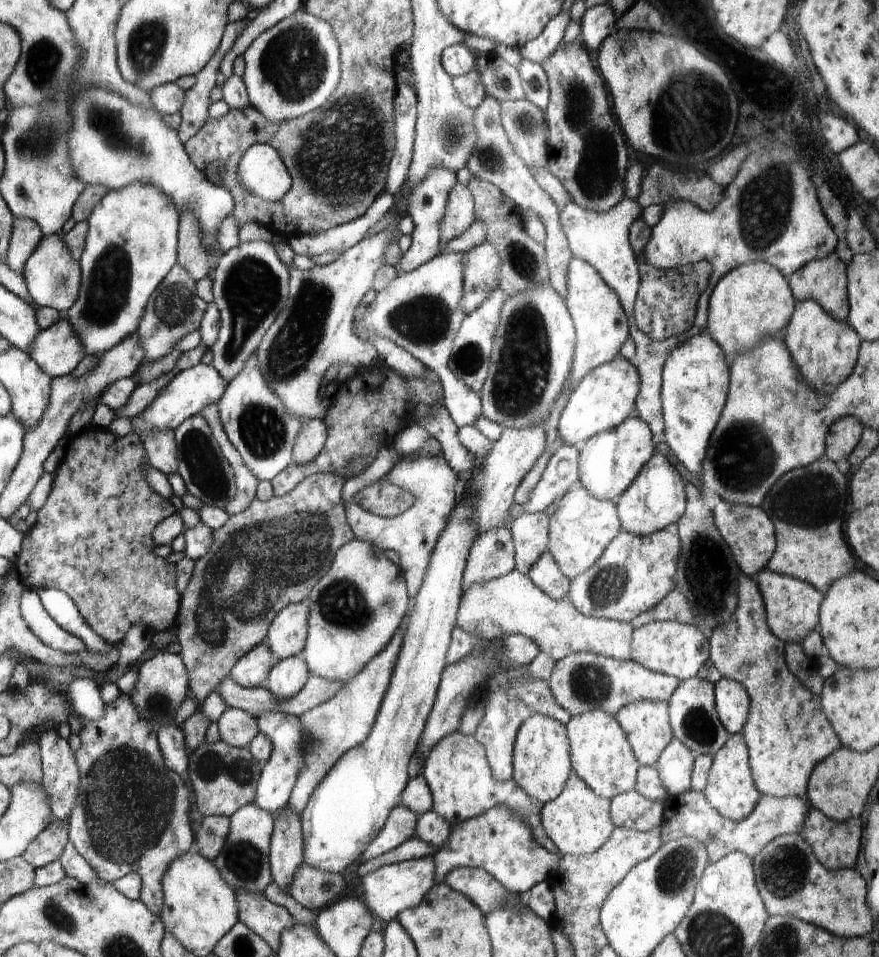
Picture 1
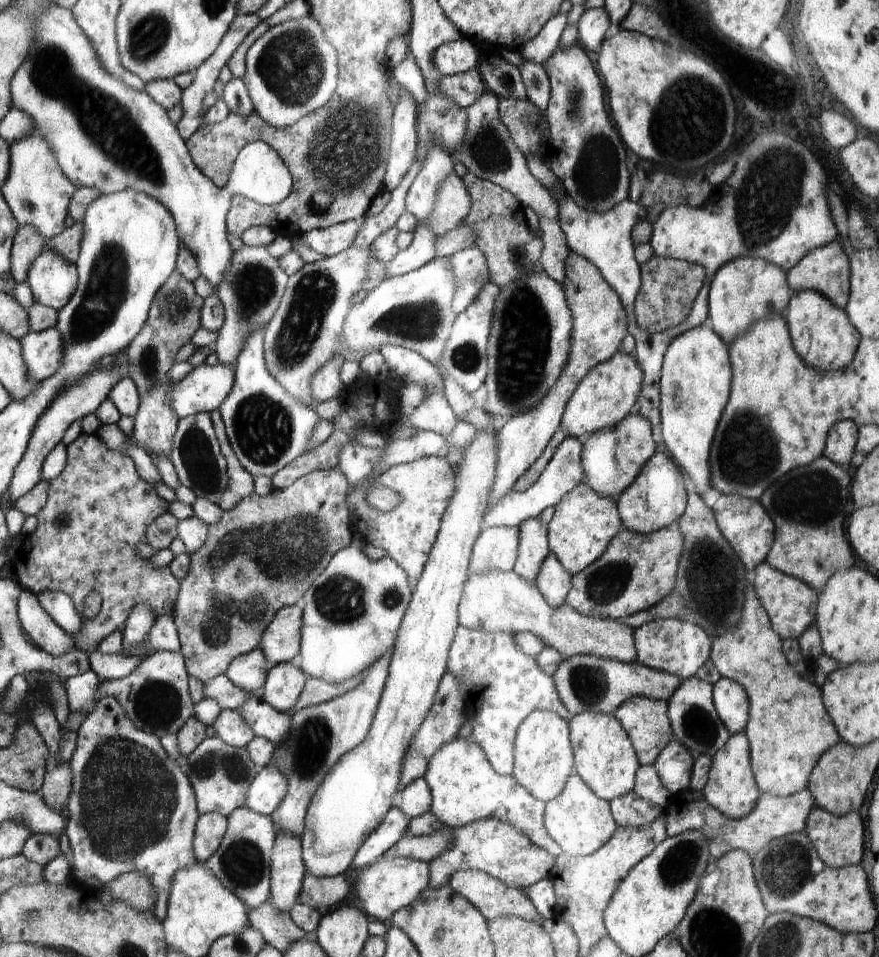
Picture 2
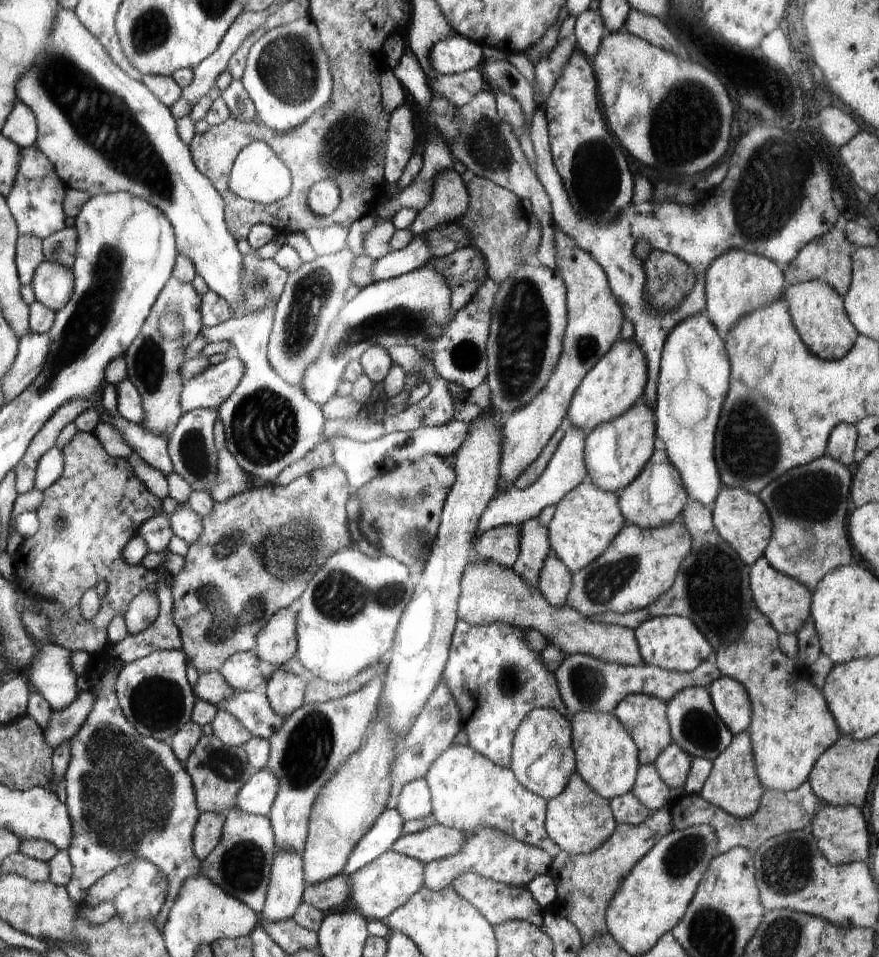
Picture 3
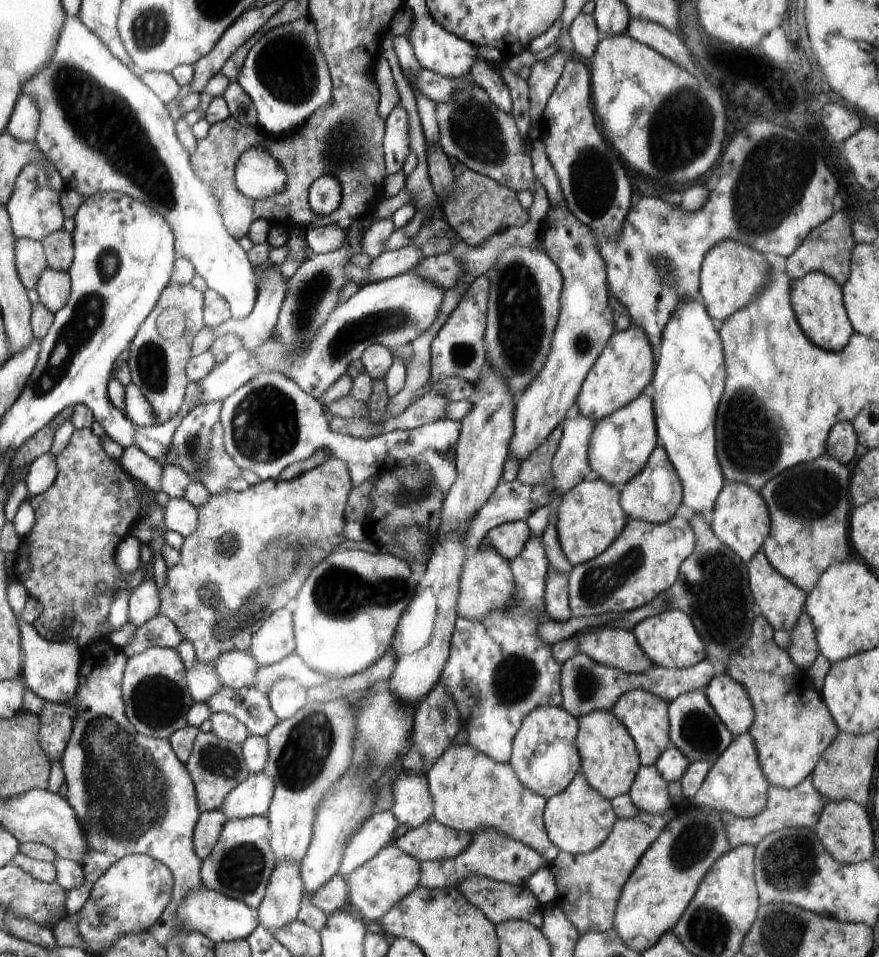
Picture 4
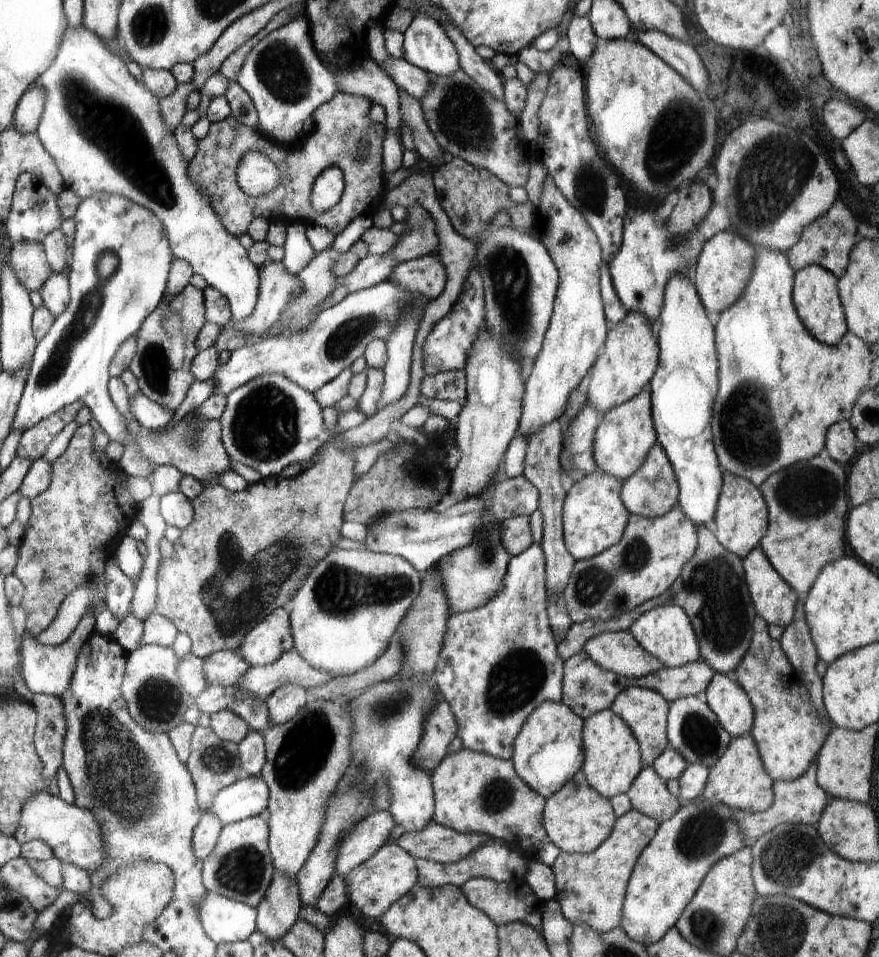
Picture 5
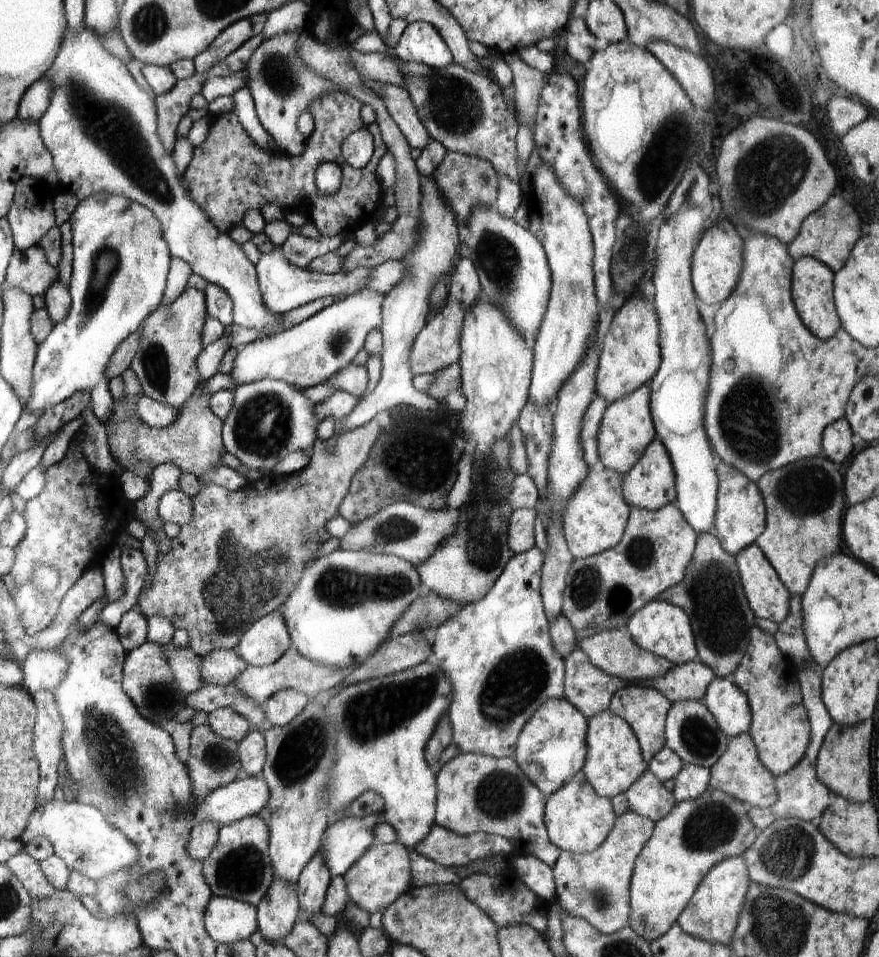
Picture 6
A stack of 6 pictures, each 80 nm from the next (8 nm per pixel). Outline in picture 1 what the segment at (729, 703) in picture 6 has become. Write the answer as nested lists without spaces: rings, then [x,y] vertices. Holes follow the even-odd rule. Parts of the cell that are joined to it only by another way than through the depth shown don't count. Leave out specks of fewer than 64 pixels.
[[[722,677],[715,684],[715,707],[729,735],[742,732],[749,715],[750,699],[739,682]]]

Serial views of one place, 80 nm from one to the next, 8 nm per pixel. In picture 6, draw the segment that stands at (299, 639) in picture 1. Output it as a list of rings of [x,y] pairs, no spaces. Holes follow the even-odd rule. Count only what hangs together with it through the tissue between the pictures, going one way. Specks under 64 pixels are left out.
[[[280,612],[259,618],[243,632],[234,652],[250,666],[275,663],[291,648],[287,624]]]

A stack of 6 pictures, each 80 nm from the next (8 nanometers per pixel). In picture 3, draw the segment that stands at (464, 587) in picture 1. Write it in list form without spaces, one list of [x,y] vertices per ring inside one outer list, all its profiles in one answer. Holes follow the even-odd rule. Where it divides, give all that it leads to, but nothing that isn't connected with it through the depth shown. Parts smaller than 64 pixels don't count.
[[[508,524],[492,528],[478,535],[473,546],[473,558],[481,562],[494,562],[512,568],[520,552],[522,526]]]

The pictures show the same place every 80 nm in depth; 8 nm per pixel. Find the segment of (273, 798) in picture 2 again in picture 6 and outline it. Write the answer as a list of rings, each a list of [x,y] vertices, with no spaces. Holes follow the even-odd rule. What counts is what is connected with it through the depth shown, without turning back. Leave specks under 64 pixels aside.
[[[241,774],[235,781],[213,790],[198,806],[198,819],[224,826],[240,819],[261,814],[270,791],[264,776]]]

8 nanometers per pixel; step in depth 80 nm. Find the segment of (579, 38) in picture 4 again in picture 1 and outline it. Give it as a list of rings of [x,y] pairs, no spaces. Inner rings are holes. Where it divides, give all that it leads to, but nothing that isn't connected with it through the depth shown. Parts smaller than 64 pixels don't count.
[[[608,2],[586,9],[580,24],[580,41],[588,51],[595,54],[604,39],[615,30],[616,21],[617,17]]]

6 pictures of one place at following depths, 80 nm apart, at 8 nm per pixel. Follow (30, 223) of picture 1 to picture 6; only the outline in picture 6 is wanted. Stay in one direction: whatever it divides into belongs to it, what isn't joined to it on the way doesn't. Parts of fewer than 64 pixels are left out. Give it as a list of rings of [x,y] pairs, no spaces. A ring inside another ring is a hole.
[[[40,244],[29,246],[26,250],[15,248],[5,273],[6,281],[20,286],[31,296],[43,296],[58,278],[57,269],[49,262]]]

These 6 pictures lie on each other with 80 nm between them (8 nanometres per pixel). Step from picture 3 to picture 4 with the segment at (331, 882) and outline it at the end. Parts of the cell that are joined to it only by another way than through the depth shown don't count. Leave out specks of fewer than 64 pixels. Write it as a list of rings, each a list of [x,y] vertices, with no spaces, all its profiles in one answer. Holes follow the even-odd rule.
[[[337,873],[316,894],[308,897],[318,910],[324,912],[327,917],[332,916],[334,912],[341,911],[349,901],[346,878]]]

